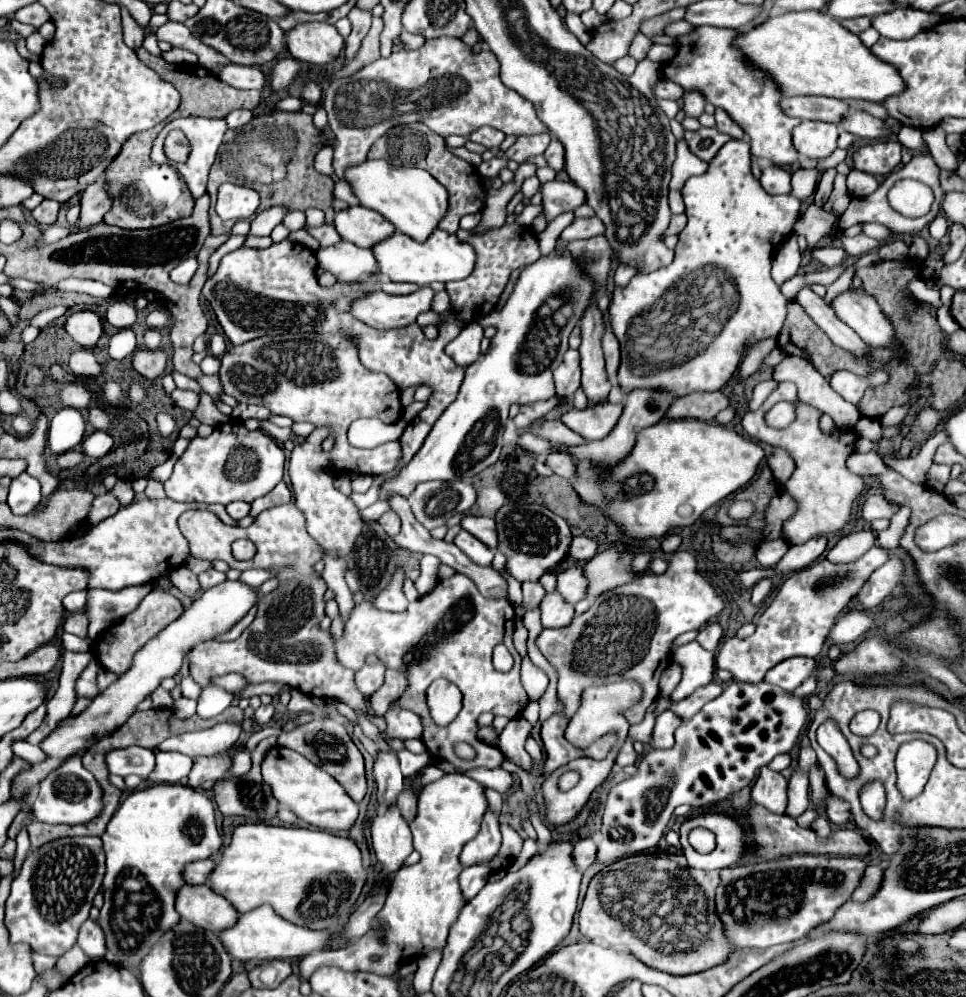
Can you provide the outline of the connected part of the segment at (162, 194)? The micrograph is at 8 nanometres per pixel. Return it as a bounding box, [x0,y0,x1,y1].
[105,127,195,229]

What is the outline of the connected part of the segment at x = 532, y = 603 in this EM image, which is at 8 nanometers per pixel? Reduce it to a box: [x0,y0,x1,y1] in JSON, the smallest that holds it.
[517,581,545,619]

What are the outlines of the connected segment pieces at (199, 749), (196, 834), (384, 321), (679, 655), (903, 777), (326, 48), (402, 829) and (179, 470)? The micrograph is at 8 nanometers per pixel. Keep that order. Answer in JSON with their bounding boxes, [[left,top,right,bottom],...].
[[157,723,242,757],[99,783,223,973],[351,287,435,329],[671,641,715,701],[897,743,937,799],[285,23,345,65],[371,803,413,877],[165,419,285,503]]

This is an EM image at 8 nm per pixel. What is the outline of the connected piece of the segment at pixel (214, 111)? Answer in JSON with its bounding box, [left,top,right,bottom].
[135,47,260,117]

